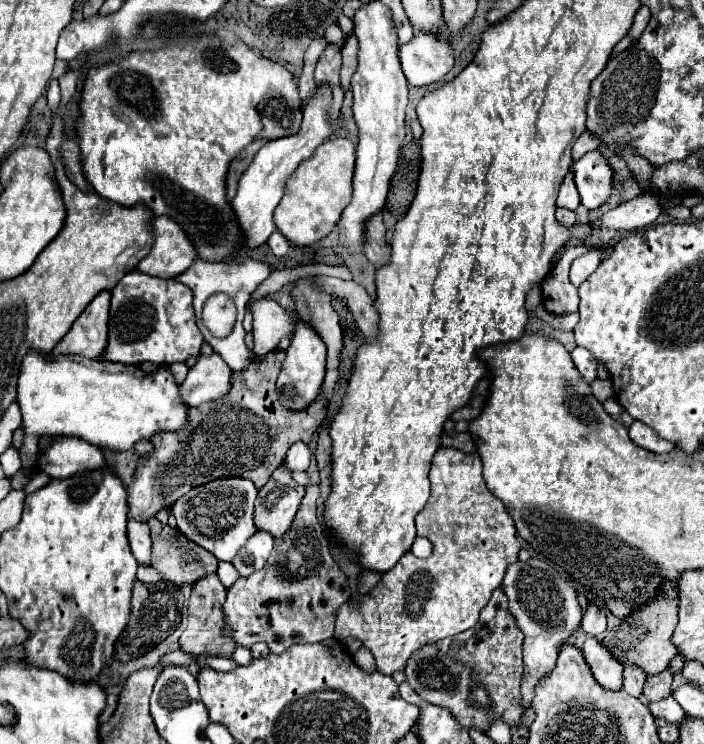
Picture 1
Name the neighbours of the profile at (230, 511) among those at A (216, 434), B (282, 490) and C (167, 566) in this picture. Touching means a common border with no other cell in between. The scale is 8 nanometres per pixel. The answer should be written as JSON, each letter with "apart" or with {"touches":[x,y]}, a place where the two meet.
{"A":{"touches":[215,479]},"B":{"touches":[253,510]},"C":{"touches":[198,544]}}

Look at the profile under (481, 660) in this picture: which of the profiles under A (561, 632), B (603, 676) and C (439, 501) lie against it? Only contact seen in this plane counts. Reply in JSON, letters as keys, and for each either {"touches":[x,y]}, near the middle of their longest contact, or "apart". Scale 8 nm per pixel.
{"A":{"touches":[521,647]},"B":"apart","C":{"touches":[453,635]}}

